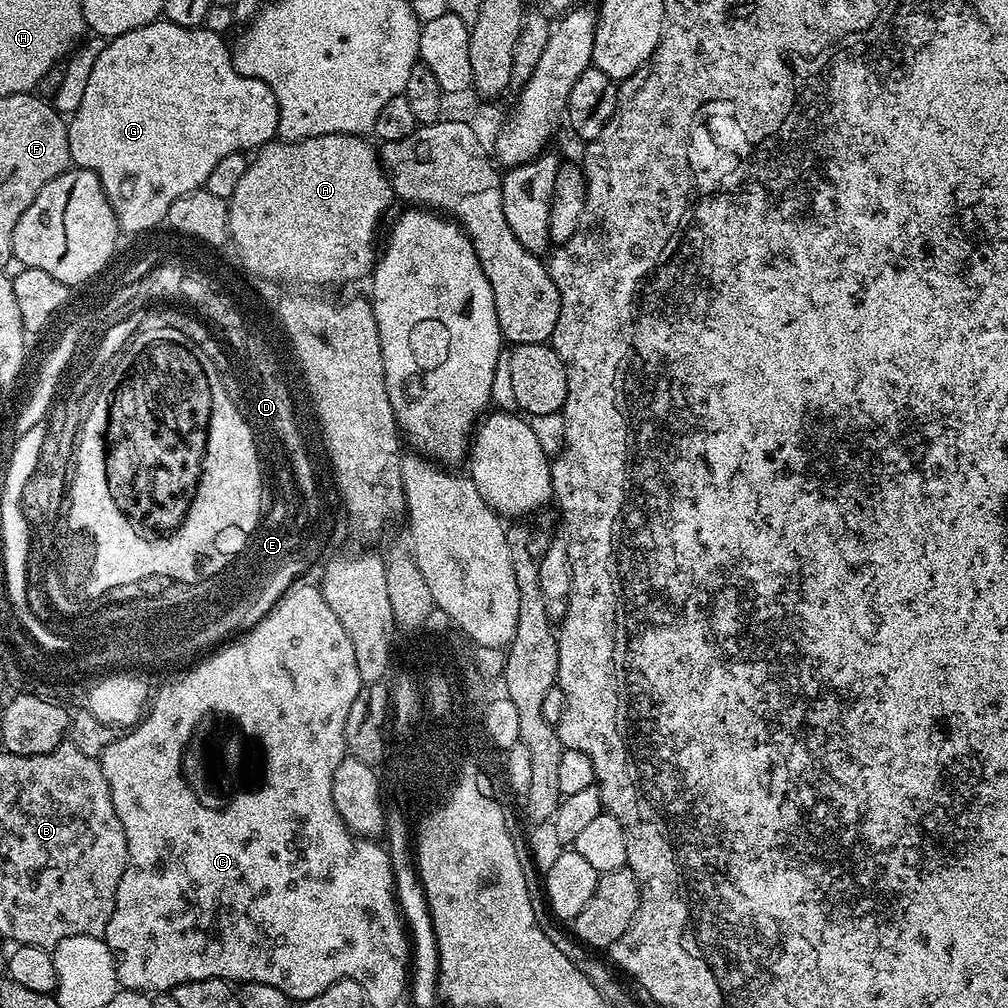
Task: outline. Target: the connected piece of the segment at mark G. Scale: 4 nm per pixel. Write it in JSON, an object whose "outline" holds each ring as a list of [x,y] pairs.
{"outline":[[[157,18],[151,24],[142,25],[140,28],[132,29],[128,33],[122,33],[121,36],[107,41],[94,68],[90,70],[90,80],[86,85],[86,90],[82,93],[82,102],[67,121],[68,141],[72,164],[98,174],[102,182],[102,190],[114,210],[116,220],[125,220],[128,224],[127,228],[135,228],[138,234],[144,234],[146,233],[146,222],[154,222],[158,226],[163,225],[161,214],[184,195],[203,189],[207,178],[210,177],[210,172],[222,158],[235,152],[251,153],[277,139],[280,130],[280,107],[274,98],[274,90],[270,90],[270,86],[266,86],[266,82],[258,78],[239,76],[236,73],[236,67],[232,65],[232,51],[230,44],[227,44],[218,33],[211,32],[208,26],[187,28],[172,24],[163,18]]]}

